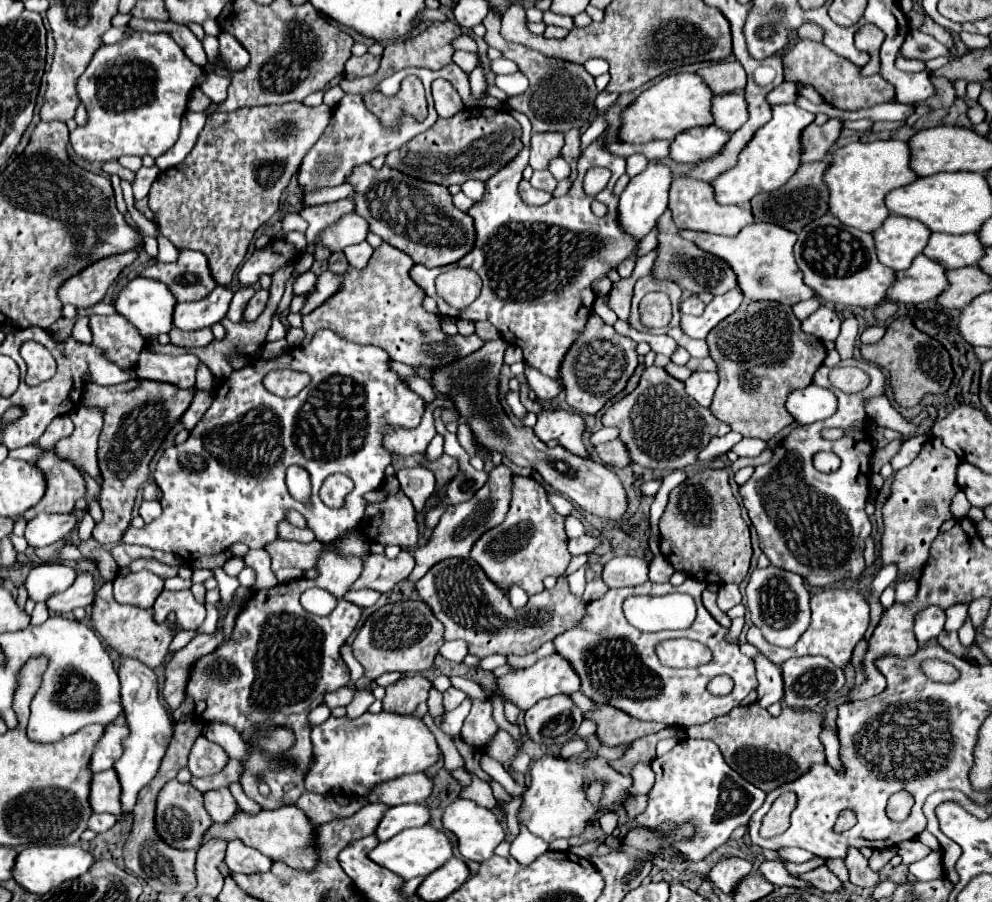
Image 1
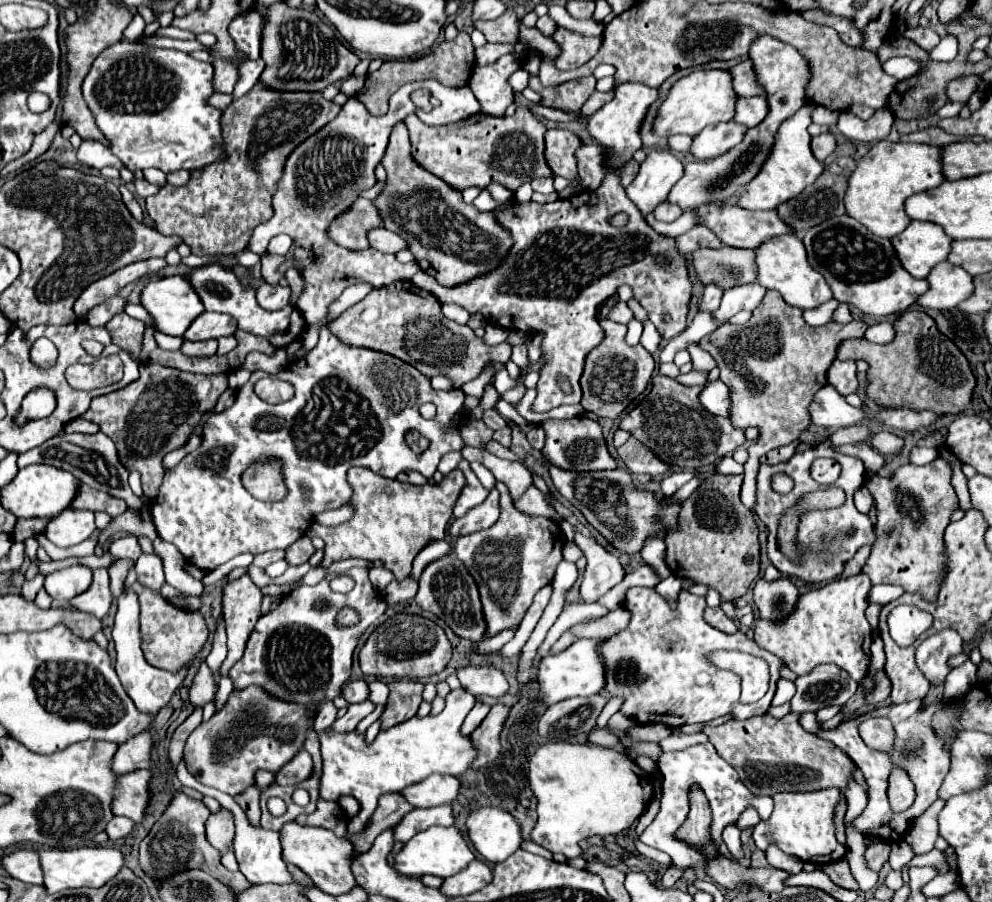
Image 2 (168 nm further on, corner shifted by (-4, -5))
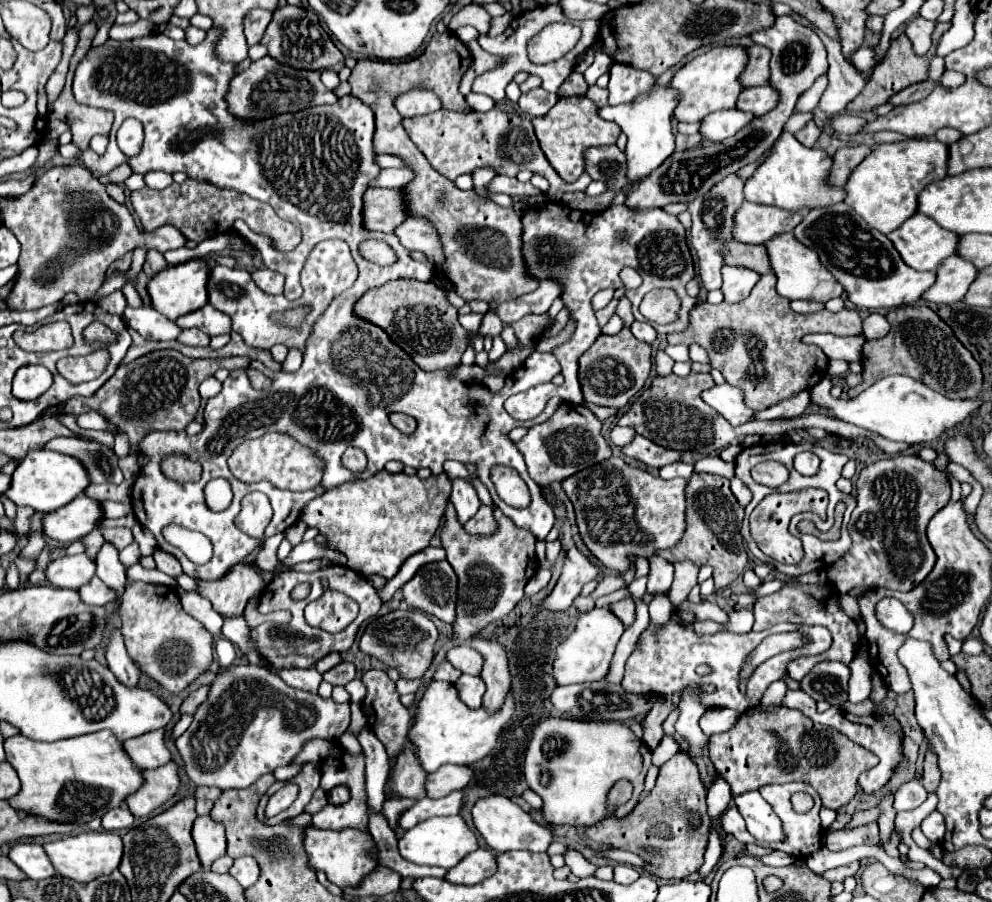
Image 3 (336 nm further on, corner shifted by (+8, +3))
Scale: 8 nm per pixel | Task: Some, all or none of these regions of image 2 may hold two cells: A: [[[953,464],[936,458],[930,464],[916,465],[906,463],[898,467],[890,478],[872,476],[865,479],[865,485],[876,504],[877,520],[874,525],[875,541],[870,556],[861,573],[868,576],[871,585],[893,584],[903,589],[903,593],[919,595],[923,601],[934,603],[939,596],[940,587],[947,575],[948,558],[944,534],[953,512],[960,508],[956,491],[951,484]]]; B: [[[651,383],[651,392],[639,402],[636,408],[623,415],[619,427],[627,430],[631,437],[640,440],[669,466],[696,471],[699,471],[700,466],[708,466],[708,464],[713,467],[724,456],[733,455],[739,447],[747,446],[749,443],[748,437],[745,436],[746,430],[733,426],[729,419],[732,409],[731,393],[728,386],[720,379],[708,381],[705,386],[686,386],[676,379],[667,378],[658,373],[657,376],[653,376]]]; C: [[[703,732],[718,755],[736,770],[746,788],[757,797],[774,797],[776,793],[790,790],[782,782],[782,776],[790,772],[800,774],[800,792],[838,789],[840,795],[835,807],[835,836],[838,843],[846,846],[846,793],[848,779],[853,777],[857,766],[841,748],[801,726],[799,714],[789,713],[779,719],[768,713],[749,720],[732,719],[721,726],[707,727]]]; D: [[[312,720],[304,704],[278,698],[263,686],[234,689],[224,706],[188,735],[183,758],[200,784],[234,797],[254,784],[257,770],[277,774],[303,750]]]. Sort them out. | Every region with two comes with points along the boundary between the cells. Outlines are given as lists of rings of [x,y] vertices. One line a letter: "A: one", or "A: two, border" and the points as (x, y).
A: one
B: two, border (704, 386), (698, 397), (701, 404), (711, 413), (728, 418)
C: one
D: one

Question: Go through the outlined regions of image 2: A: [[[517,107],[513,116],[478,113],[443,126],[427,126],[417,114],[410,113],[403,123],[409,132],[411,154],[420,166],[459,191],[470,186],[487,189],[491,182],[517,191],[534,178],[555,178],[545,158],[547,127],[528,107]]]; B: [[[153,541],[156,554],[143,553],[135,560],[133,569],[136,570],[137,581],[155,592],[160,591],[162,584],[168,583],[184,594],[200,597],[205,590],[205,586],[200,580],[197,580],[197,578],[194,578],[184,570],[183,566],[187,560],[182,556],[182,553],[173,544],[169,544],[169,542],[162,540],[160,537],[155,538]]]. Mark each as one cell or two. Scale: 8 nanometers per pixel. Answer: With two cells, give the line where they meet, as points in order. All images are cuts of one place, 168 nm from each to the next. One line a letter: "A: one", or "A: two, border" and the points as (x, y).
A: one
B: two, border (156, 553), (162, 563), (165, 582)

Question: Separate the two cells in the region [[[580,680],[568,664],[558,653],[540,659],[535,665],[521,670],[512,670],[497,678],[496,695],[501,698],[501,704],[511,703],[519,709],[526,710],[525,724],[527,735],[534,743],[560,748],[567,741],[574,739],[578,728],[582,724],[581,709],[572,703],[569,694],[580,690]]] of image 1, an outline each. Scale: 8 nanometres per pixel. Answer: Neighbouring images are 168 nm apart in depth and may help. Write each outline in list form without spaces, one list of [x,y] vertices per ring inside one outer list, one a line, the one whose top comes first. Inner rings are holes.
[[[553,653],[550,657],[540,659],[535,665],[521,670],[512,670],[497,678],[496,695],[501,698],[501,704],[511,703],[515,707],[523,710],[530,709],[540,699],[552,697],[554,695],[569,695],[580,690],[580,680],[573,672],[573,667],[568,664],[558,653]]]
[[[565,694],[540,699],[525,713],[527,735],[534,743],[550,748],[560,748],[574,739],[582,720],[585,717],[581,709]]]

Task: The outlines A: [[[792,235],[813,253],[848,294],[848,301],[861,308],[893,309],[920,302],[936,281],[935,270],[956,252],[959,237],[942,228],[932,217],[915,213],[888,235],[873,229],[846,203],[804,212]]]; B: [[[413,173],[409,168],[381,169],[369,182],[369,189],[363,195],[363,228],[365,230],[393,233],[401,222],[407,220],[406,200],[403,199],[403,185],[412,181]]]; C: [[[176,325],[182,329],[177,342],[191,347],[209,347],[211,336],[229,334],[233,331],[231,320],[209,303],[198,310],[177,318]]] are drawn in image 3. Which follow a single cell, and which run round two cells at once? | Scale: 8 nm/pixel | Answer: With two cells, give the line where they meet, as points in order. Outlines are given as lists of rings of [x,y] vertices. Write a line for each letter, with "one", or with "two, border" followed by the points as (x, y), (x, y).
A: two, border (887, 235), (891, 244), (907, 265), (914, 269), (934, 271)
B: two, border (369, 188), (398, 187), (400, 189)
C: two, border (182, 330), (196, 327), (210, 336)

